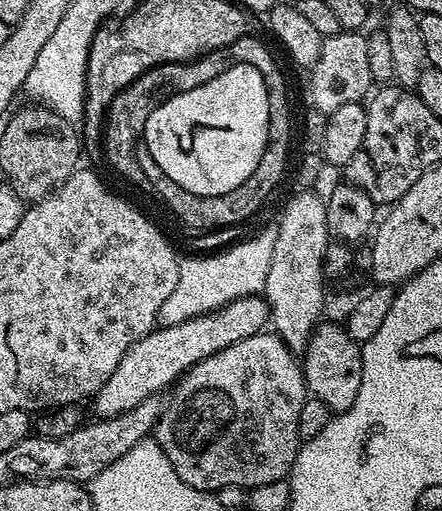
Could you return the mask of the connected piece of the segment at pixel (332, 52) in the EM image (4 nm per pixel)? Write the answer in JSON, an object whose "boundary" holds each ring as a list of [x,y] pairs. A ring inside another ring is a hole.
{"boundary":[[[344,29],[338,30],[336,35],[324,36],[321,40],[319,57],[308,75],[309,99],[313,102],[315,110],[328,113],[340,109],[342,105],[362,102],[374,86],[367,58],[366,36]]]}

